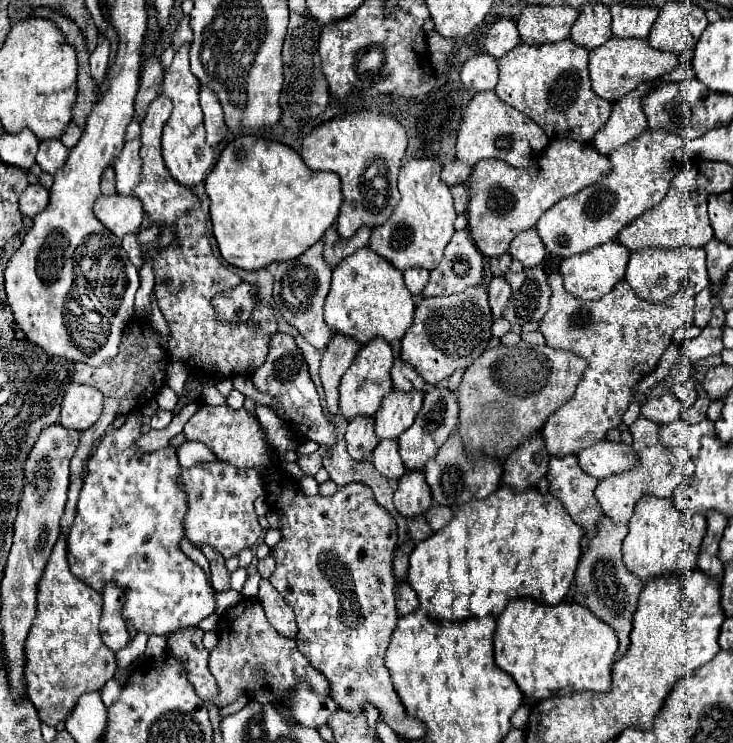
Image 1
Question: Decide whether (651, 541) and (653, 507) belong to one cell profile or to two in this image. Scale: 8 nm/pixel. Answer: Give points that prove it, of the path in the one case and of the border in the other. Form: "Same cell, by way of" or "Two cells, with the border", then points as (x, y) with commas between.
Same cell, by way of (659, 531)

